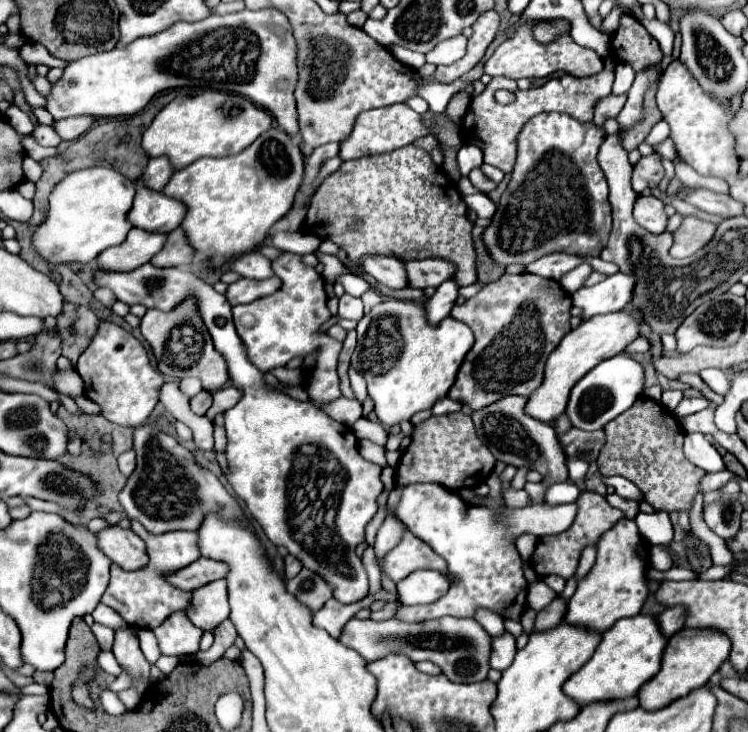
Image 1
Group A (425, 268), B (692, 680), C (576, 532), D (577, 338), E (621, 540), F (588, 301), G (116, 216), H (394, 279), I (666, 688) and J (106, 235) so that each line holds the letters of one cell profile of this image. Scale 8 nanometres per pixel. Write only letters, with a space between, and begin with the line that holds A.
A
B I
C
D
E
F
G J
H

